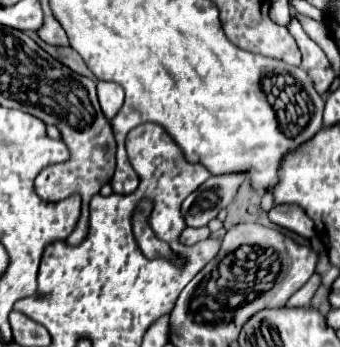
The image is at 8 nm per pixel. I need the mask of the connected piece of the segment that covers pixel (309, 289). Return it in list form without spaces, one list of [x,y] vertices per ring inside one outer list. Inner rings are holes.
[[[317,274],[311,276],[311,278],[307,280],[307,284],[305,284],[303,288],[299,288],[299,290],[289,298],[287,306],[289,306],[289,308],[307,308],[309,302],[311,302],[311,298],[313,298],[313,294],[315,294],[315,290],[317,290],[317,286],[319,286],[319,282],[321,282],[321,278],[319,278]]]

